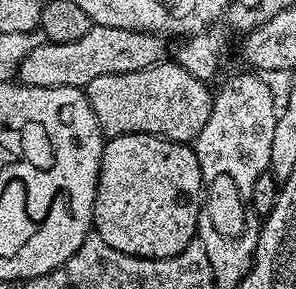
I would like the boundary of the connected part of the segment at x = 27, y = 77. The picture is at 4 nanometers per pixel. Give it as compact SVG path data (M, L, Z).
M92 24L81 39L73 43L48 41L41 47L33 47L25 59L21 59L17 72L18 84L29 87L73 87L83 89L100 75L117 75L129 71L148 69L168 60L167 45L158 33L138 33L121 27L105 27Z

